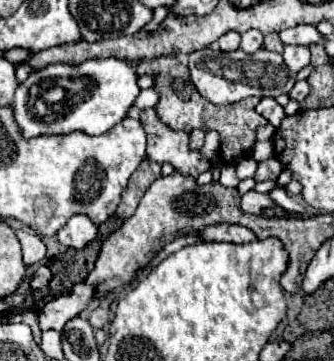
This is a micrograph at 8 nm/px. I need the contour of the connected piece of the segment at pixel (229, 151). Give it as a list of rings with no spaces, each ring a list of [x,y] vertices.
[[[158,57],[150,61],[142,61],[138,71],[144,71],[148,75],[154,75],[154,89],[160,95],[158,105],[154,107],[158,111],[158,119],[166,123],[168,127],[174,127],[176,131],[192,131],[192,129],[202,129],[202,131],[218,131],[220,135],[220,153],[222,159],[230,165],[242,161],[252,145],[256,143],[256,127],[264,125],[266,119],[254,111],[254,107],[260,103],[260,99],[242,99],[238,103],[228,103],[228,105],[214,105],[196,91],[188,67],[180,63],[178,57]]]

